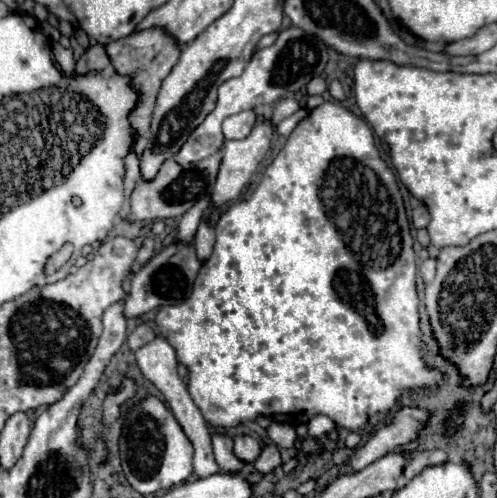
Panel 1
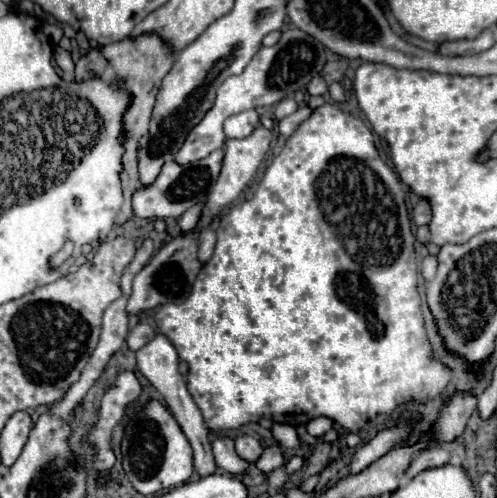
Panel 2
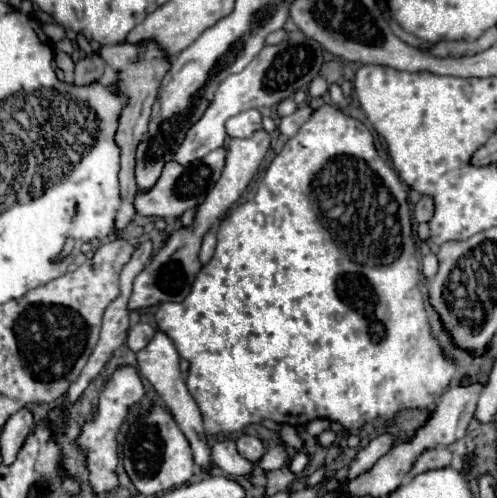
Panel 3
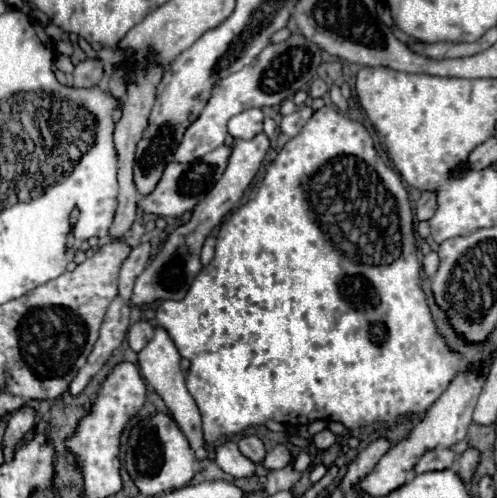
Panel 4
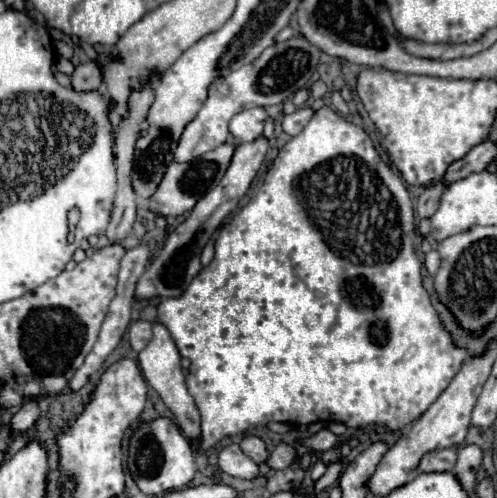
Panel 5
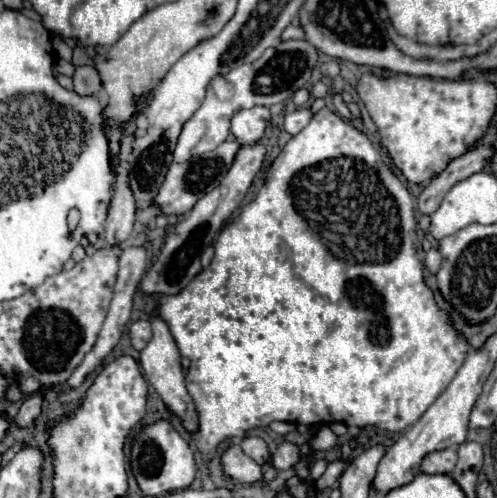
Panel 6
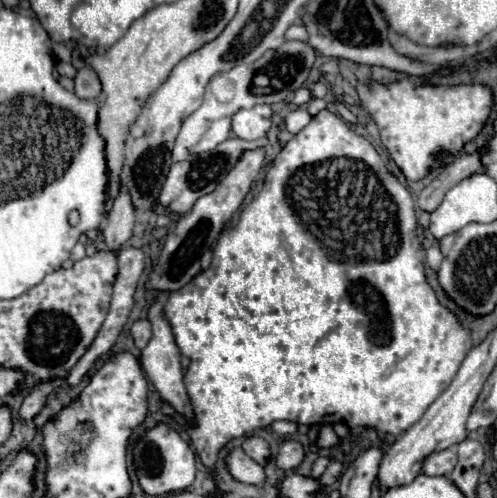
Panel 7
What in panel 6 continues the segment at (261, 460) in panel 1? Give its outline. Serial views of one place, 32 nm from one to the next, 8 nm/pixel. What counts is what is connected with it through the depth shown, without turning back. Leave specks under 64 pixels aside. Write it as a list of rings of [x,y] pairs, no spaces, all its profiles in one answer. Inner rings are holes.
[[[282,442],[282,444],[278,446],[278,450],[272,454],[270,464],[272,464],[276,470],[288,470],[288,468],[292,468],[298,460],[300,460],[298,446],[294,446],[294,444],[290,444],[290,442]]]

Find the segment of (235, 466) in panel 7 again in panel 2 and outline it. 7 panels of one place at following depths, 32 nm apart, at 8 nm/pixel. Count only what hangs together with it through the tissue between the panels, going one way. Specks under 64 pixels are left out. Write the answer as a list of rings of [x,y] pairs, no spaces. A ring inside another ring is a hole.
[[[222,436],[222,438],[214,438],[212,442],[212,448],[214,448],[214,460],[216,460],[216,466],[222,468],[224,472],[232,474],[232,476],[238,476],[238,474],[244,474],[248,462],[242,460],[236,450],[234,450],[234,440],[228,438],[228,436]]]

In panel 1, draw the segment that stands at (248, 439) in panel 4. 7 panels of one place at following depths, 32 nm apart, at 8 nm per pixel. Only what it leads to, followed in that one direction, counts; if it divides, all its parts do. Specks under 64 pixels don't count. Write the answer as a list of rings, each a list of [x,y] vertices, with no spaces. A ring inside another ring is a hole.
[[[234,436],[234,454],[242,462],[254,462],[260,454],[260,444],[252,436]]]

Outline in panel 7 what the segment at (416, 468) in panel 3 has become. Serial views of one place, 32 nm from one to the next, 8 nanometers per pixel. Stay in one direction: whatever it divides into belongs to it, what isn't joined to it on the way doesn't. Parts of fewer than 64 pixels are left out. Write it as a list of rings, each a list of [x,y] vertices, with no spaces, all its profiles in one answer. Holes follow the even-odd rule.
[[[448,448],[448,450],[440,450],[440,452],[432,452],[424,464],[422,464],[422,472],[428,476],[450,476],[452,468],[456,466],[456,450]]]

